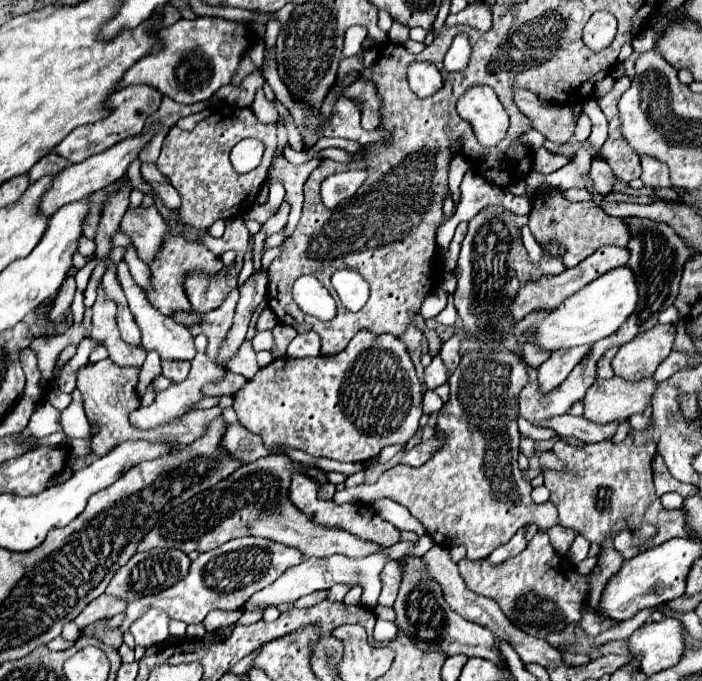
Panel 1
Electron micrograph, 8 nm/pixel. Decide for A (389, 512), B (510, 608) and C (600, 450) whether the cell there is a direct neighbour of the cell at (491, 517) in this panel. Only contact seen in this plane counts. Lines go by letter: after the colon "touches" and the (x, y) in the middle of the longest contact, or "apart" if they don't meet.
A: touches (406, 508)
B: touches (475, 559)
C: touches (556, 510)

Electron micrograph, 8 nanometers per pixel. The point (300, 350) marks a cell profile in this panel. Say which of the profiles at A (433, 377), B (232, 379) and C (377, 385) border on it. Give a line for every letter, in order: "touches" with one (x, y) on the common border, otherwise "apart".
A: apart
B: apart
C: touches (302, 357)

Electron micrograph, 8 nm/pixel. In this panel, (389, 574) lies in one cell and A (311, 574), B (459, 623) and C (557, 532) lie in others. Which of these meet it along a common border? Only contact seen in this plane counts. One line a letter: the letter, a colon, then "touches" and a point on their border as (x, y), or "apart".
A: touches (380, 582)
B: touches (401, 582)
C: apart

